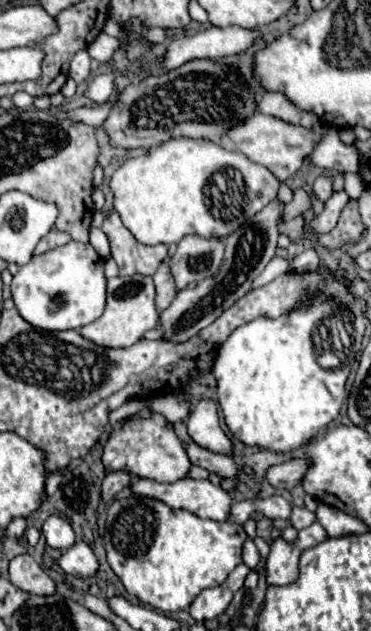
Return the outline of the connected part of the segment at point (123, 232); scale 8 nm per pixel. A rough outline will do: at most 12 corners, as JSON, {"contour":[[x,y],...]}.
{"contour":[[110,210],[102,224],[120,274],[152,276],[166,246],[144,246]]}

